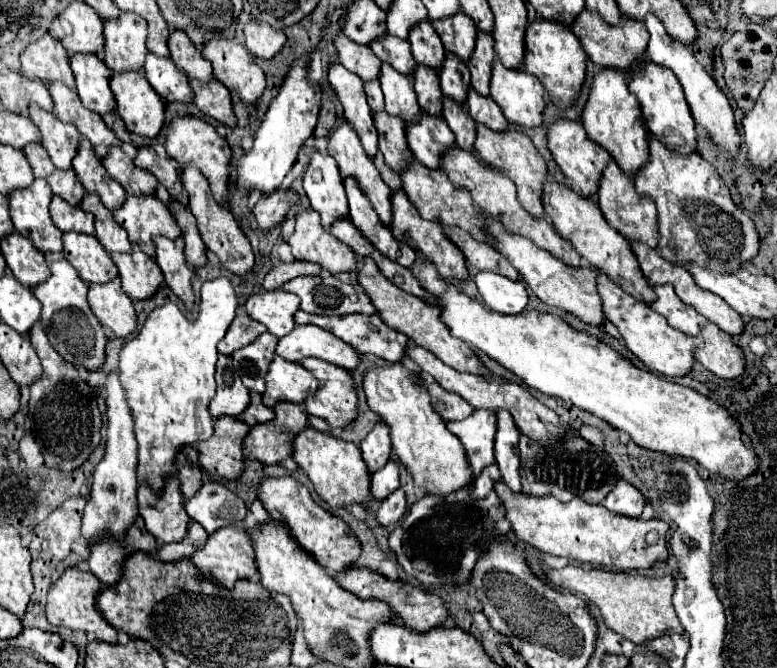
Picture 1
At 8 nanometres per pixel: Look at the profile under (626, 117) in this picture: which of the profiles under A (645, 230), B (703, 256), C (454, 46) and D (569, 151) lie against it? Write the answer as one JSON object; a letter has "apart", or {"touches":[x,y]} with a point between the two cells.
{"A":{"touches":[621,167]},"B":{"touches":[647,157]},"C":"apart","D":{"touches":[593,140]}}

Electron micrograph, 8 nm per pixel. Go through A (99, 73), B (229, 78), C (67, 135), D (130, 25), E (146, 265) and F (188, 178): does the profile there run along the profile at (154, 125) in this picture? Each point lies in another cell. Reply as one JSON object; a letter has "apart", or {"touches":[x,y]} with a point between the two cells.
{"A":{"touches":[112,91]},"B":"apart","C":"apart","D":{"touches":[127,71]},"E":"apart","F":"apart"}

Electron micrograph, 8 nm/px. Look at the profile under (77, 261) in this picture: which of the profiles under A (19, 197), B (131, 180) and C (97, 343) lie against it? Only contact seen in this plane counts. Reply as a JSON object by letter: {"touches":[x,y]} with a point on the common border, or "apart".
{"A":{"touches":[62,241]},"B":"apart","C":{"touches":[75,270]}}

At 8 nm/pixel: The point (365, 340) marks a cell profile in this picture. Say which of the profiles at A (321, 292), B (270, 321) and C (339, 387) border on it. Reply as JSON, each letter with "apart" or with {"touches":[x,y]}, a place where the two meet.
{"A":{"touches":[335,315]},"B":{"touches":[293,317]},"C":"apart"}

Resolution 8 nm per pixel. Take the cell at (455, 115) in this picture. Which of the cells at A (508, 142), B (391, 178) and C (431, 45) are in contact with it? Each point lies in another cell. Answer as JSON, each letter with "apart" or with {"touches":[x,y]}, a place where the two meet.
{"A":{"touches":[474,136]},"B":"apart","C":"apart"}

